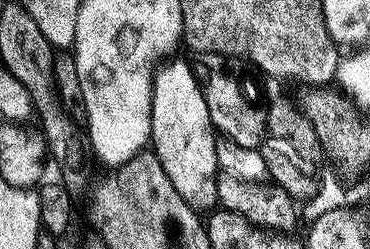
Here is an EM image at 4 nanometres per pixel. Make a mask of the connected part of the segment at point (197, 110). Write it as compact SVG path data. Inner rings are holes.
M172 59L164 63L156 71L153 79L154 88L152 90L152 124L150 147L155 152L157 158L169 176L170 182L181 198L188 205L196 210L216 207L219 199L219 185L217 183L217 173L219 172L217 154L215 153L215 140L217 133L211 127L209 118L209 106L203 97L200 77L191 73L191 68L183 60Z

